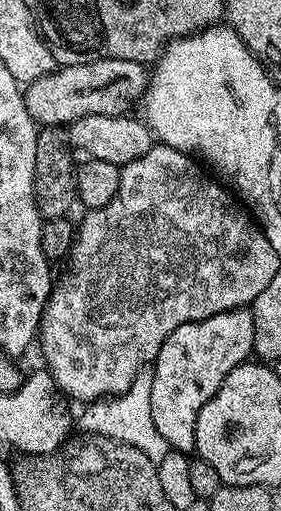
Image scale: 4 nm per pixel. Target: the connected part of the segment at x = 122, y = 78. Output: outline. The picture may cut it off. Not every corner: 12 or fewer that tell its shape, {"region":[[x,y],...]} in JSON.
{"region":[[101,59],[29,83],[35,124],[127,114],[147,64]]}

